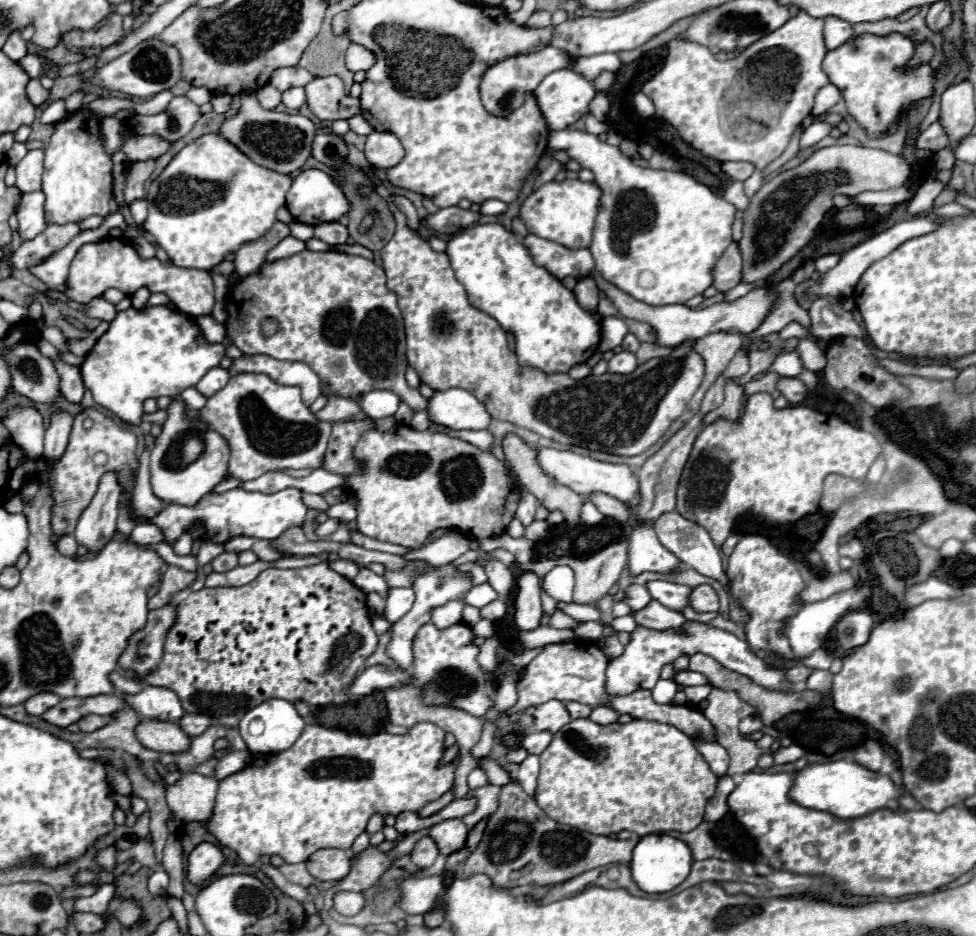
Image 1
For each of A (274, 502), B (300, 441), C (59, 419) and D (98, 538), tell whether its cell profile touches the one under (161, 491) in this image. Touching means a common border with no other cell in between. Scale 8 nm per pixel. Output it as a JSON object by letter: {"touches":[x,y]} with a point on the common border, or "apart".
{"A":{"touches":[189,505]},"B":{"touches":[222,436]},"C":"apart","D":"apart"}

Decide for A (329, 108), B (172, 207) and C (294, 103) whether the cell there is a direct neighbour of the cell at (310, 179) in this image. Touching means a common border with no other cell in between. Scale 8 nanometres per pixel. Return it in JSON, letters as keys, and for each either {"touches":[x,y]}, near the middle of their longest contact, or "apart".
{"A":"apart","B":{"touches":[287,192]},"C":"apart"}

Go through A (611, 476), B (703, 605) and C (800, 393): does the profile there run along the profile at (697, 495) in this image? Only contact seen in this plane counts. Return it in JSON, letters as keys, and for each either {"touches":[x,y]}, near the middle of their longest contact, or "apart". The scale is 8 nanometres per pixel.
{"A":"apart","B":"apart","C":{"touches":[794,404]}}

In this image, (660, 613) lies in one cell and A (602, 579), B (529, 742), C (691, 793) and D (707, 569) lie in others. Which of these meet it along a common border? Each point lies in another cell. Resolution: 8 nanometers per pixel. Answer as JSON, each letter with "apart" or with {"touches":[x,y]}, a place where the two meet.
{"A":"apart","B":"apart","C":"apart","D":"apart"}

